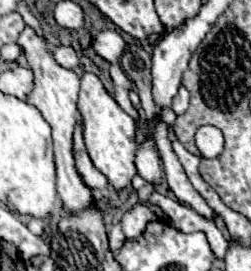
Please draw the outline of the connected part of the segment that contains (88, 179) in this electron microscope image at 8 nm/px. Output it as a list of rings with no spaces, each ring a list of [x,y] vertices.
[[[81,120],[77,122],[75,126],[75,134],[73,134],[73,152],[75,152],[75,162],[77,162],[77,170],[79,174],[83,176],[85,184],[93,190],[101,190],[101,188],[107,188],[107,178],[93,166],[89,154],[87,154],[87,148],[85,148],[85,142],[83,142],[83,128],[81,128]]]

